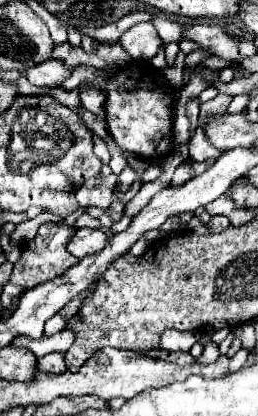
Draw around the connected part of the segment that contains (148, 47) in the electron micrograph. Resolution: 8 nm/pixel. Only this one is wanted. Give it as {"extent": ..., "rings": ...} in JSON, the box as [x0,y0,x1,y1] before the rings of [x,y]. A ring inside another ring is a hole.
{"extent":[119,23,163,61],"rings":[[[139,23],[131,27],[129,31],[123,33],[119,43],[133,59],[141,59],[141,61],[153,59],[163,45],[153,23]]]}

